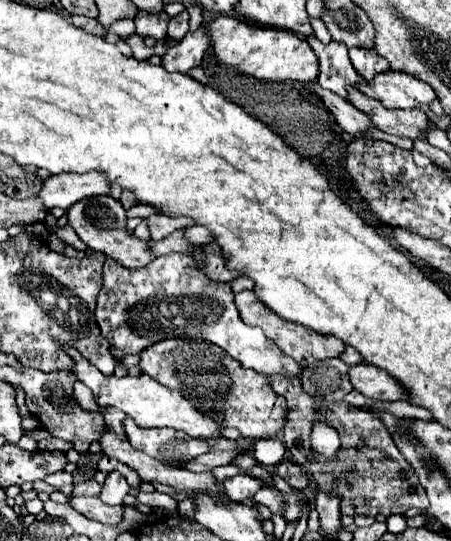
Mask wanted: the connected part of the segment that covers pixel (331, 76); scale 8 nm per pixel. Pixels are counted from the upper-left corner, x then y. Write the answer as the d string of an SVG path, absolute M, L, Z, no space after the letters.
M316 36L308 38L308 44L312 46L314 54L318 56L318 64L320 64L318 84L322 88L326 88L326 90L342 96L344 100L348 100L346 88L368 84L354 70L352 62L348 58L348 48L344 44L338 44L334 40L330 44L322 44Z

